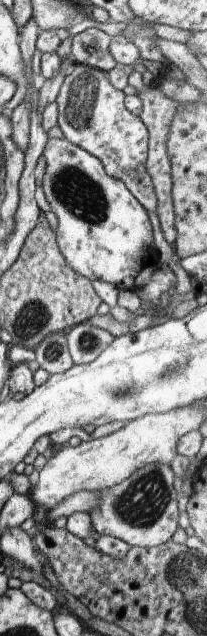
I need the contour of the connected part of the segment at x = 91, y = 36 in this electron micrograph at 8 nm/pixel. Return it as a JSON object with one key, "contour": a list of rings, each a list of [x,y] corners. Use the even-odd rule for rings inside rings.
{"contour":[[[90,28],[73,37],[72,57],[75,64],[97,70],[110,71],[117,66],[109,52],[113,31],[106,28]]]}

